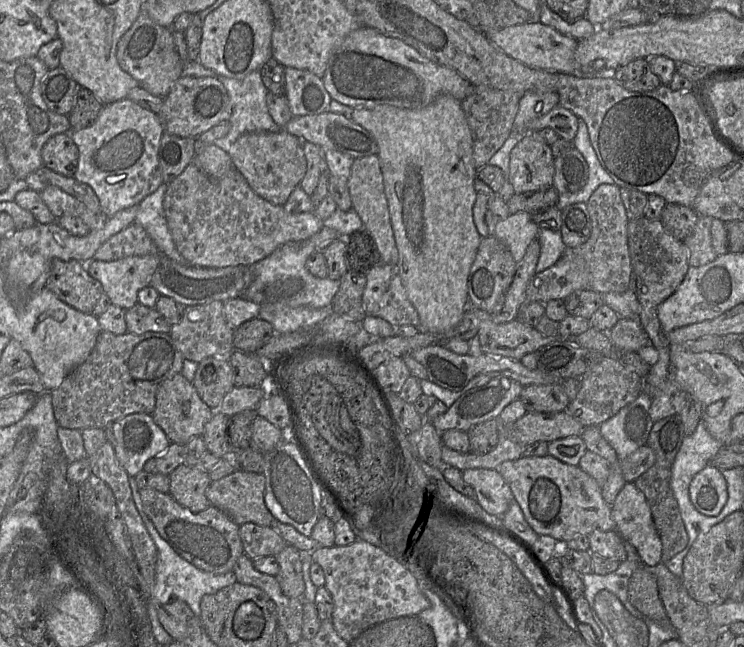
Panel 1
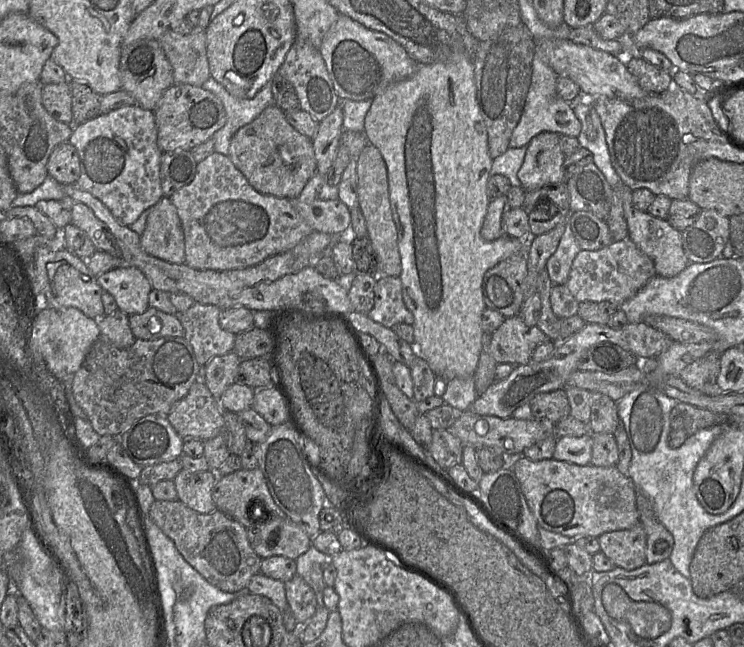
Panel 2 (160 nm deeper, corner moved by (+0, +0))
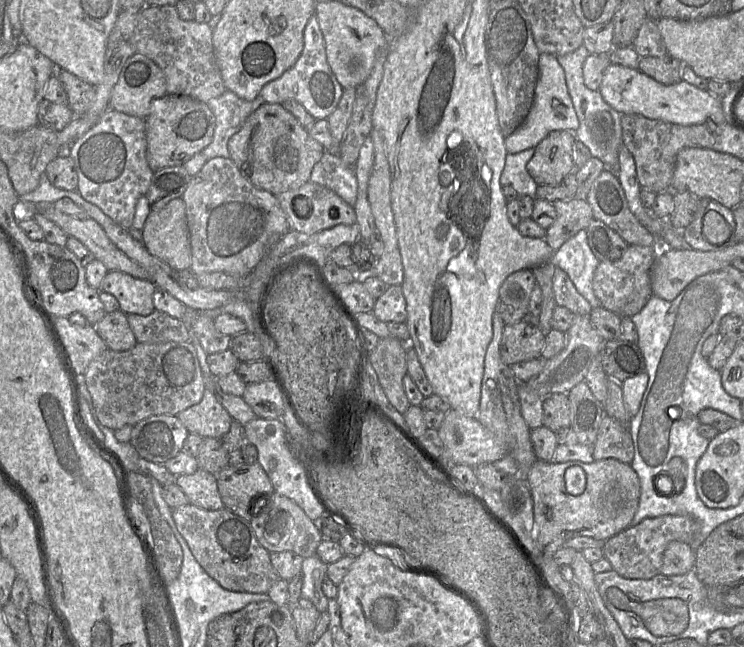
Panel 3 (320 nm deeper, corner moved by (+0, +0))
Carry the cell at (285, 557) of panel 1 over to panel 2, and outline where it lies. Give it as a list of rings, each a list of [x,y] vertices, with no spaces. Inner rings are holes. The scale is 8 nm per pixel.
[[[297,574],[285,582],[284,587],[288,607],[301,628],[316,612],[317,603],[315,593]]]

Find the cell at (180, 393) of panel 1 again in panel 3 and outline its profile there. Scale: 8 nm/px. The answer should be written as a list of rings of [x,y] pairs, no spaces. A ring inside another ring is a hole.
[[[205,389],[201,401],[176,416],[191,434],[202,438],[221,439],[233,421],[210,389]]]

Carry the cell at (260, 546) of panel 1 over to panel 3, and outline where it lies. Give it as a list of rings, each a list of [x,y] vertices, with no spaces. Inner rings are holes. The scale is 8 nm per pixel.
[[[273,492],[265,498],[263,504],[260,504],[260,501],[262,501],[261,498],[254,506],[254,517],[250,520],[250,525],[262,547],[269,553],[291,551],[302,558],[316,554],[323,536],[318,527],[294,501],[278,492]]]

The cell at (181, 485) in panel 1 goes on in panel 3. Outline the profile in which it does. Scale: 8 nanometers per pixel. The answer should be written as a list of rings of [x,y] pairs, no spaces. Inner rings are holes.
[[[198,469],[190,475],[176,477],[175,483],[188,498],[189,504],[204,510],[224,508],[217,486],[217,475]]]

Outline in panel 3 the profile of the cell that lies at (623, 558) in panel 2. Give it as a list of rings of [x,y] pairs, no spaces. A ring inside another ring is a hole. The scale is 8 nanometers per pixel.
[[[665,515],[656,518],[646,518],[639,524],[629,527],[617,535],[605,541],[602,548],[603,556],[610,562],[612,569],[621,577],[626,579],[651,579],[660,574],[663,553],[667,546],[673,542],[678,541],[685,544],[690,544],[700,530],[700,523],[685,515]]]

